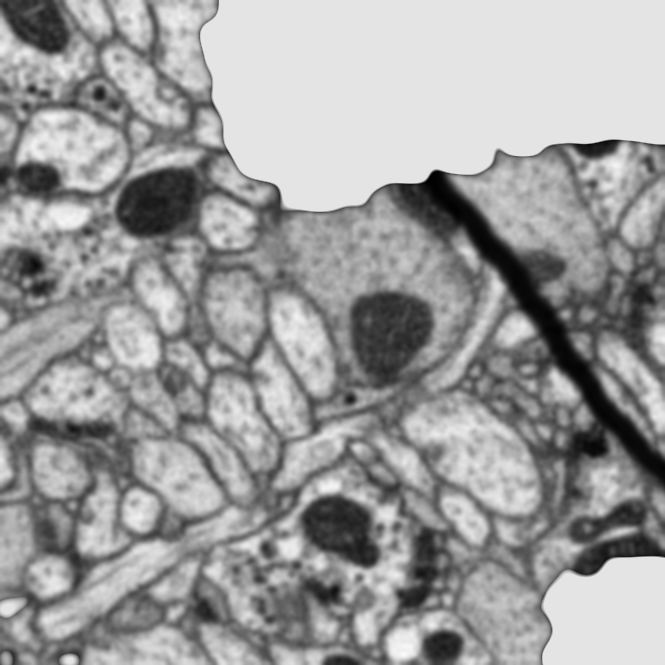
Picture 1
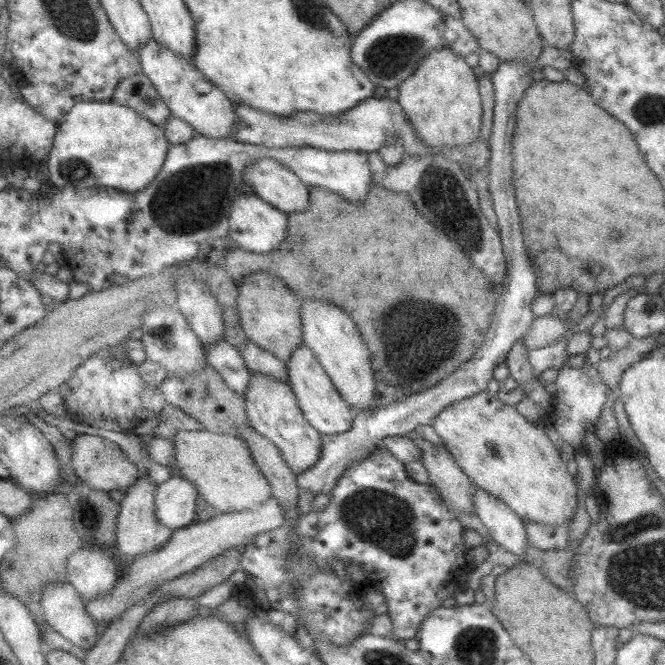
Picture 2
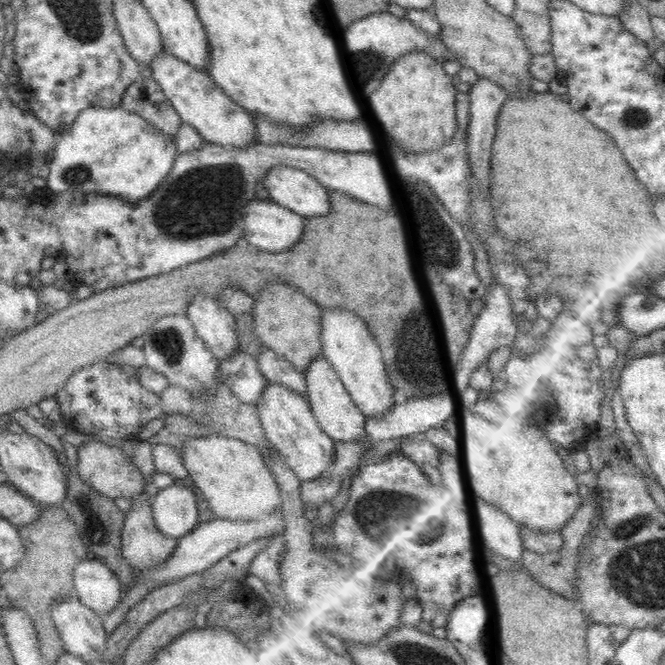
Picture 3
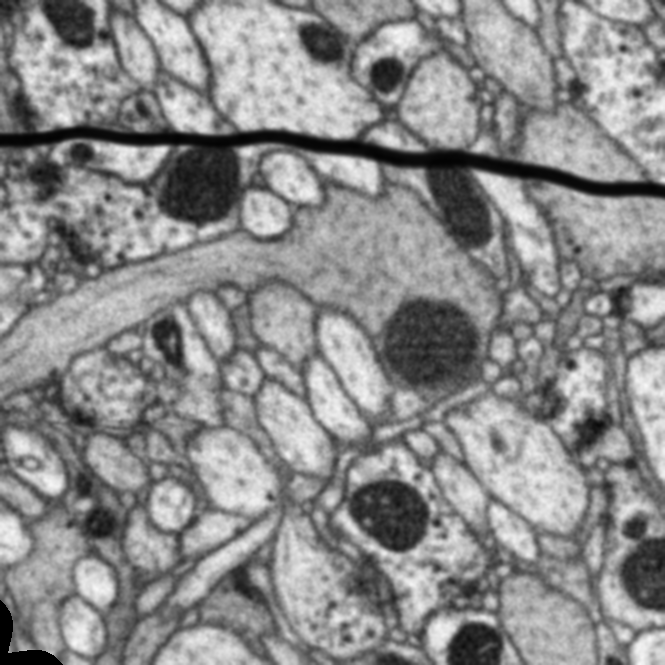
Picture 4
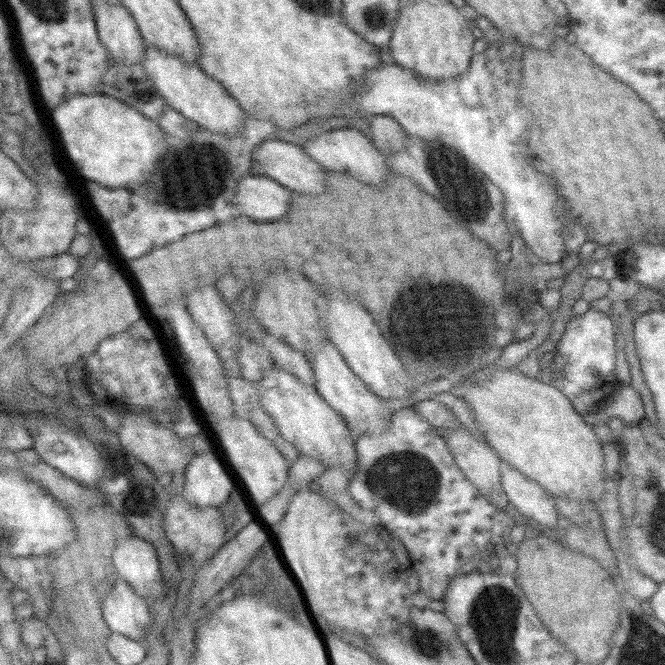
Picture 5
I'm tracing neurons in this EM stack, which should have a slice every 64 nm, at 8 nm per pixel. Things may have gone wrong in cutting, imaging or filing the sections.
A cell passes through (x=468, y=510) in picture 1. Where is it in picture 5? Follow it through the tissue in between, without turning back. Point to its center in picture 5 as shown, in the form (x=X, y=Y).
(x=529, y=500)

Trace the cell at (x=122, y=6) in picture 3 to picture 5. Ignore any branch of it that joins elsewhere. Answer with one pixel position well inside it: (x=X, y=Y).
(x=118, y=29)

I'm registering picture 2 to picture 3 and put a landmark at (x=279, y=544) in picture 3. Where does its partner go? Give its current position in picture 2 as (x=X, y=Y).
(x=275, y=541)

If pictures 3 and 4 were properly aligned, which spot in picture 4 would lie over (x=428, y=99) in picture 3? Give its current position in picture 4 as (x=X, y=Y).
(x=453, y=108)

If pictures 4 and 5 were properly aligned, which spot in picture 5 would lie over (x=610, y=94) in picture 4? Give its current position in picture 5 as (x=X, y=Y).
(x=602, y=26)

